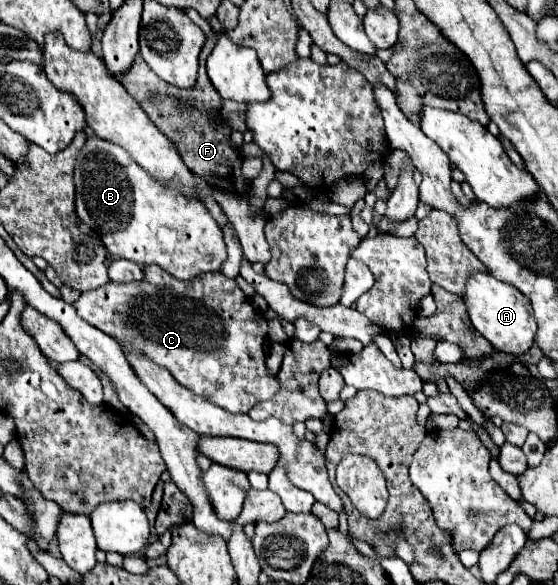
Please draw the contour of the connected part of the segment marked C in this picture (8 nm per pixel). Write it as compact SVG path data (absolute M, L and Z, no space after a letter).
M158 265L144 267L144 279L132 283L106 283L104 287L84 291L72 307L76 313L104 331L120 345L130 345L130 349L142 353L156 365L166 367L172 377L194 391L196 395L206 397L210 403L228 409L230 413L248 413L256 403L270 399L276 393L276 377L268 375L264 365L266 361L266 337L268 325L262 313L256 313L248 297L234 283L234 279L224 277L220 271L202 273L188 281L176 279Z

